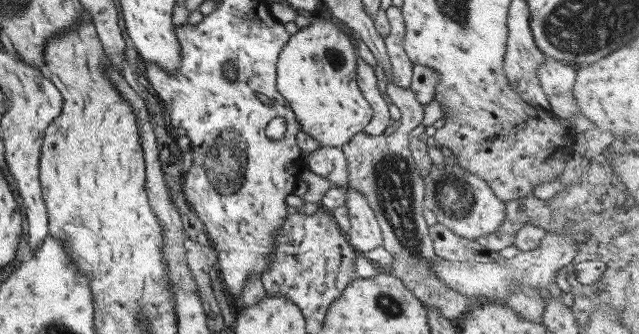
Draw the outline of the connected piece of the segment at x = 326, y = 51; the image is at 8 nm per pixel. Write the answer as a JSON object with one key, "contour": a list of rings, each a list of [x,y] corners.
{"contour":[[[311,16],[310,26],[289,37],[277,63],[277,91],[294,111],[301,130],[322,147],[342,147],[370,123],[373,110],[358,88],[358,51],[337,21]]]}

